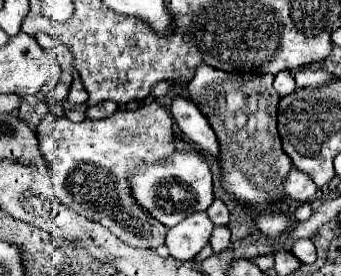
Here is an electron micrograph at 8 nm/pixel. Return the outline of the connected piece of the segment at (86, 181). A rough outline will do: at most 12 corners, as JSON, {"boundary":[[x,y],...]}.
{"boundary":[[152,101],[78,125],[48,113],[36,137],[62,205],[132,247],[168,229],[130,173],[176,151]]}

